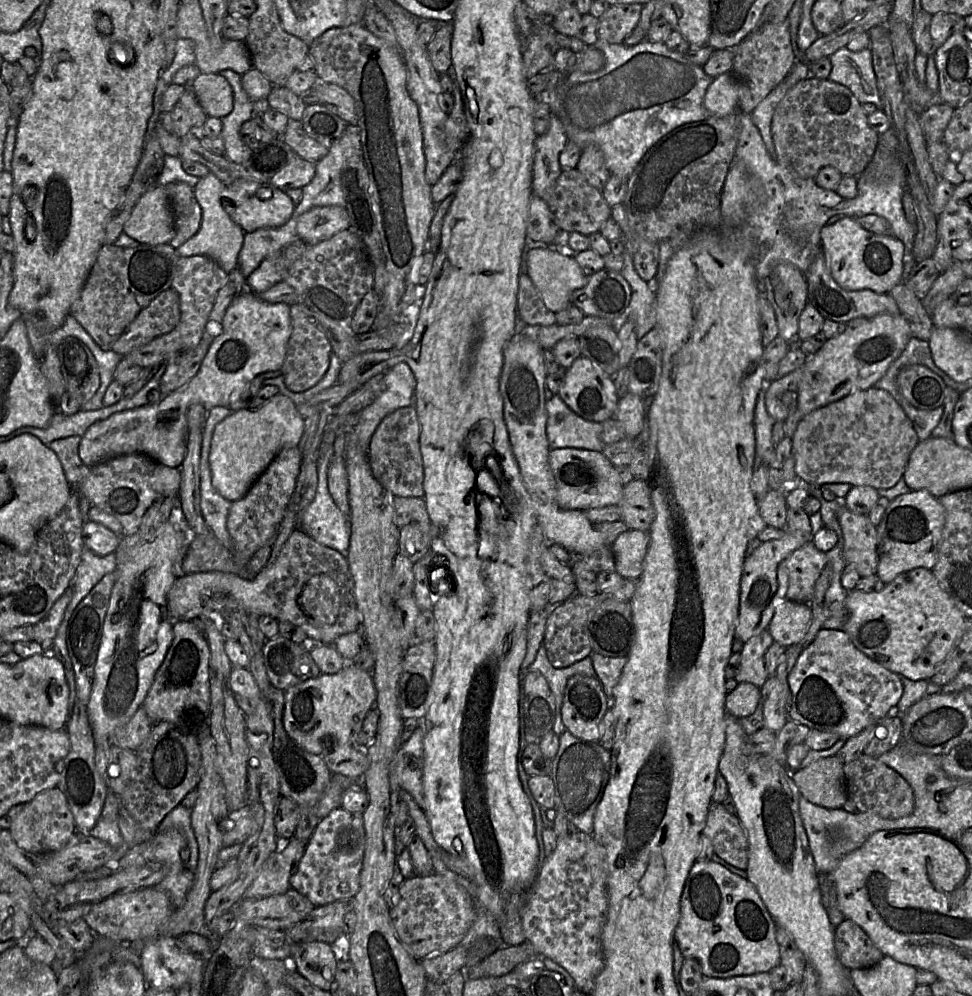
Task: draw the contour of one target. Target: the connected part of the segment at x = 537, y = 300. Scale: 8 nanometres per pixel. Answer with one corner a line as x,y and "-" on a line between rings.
527,273
519,276
518,317
526,325
550,326
556,324
555,313
544,304
543,299

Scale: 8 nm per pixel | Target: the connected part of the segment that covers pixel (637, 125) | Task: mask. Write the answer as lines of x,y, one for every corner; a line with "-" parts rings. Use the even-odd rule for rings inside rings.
599,39
593,46
601,50
605,56
605,64
603,68
599,71
591,73
586,73
575,69
568,74
561,75
557,85
547,93
547,103
551,109
550,125
548,131
544,135
537,135
537,139
535,141
536,151
534,154
532,181
533,195
542,198
545,201
552,195
556,181
563,172
560,164
560,154
565,149
565,146
569,140
575,142
581,150
589,144
598,145
604,154
605,164
611,174
629,179
646,152
662,137
683,124
706,119
706,117
701,117
701,115
699,115
698,107
700,101
704,102
705,88
708,88
708,86
703,86
704,83
711,83
714,78
708,76
702,67
690,62
686,56
686,53
672,51
666,46
665,43
654,43
647,39
641,41
635,46
627,46
624,43
609,44
605,41
600,41

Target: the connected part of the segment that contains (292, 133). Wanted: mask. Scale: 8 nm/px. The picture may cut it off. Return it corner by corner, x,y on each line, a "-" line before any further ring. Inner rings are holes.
288,118
282,138
298,156
314,163
320,161
329,151
305,131
302,120

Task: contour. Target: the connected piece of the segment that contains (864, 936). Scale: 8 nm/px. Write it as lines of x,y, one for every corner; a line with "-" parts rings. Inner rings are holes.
848,918
835,928
835,949
847,970
872,967
884,957
868,934

